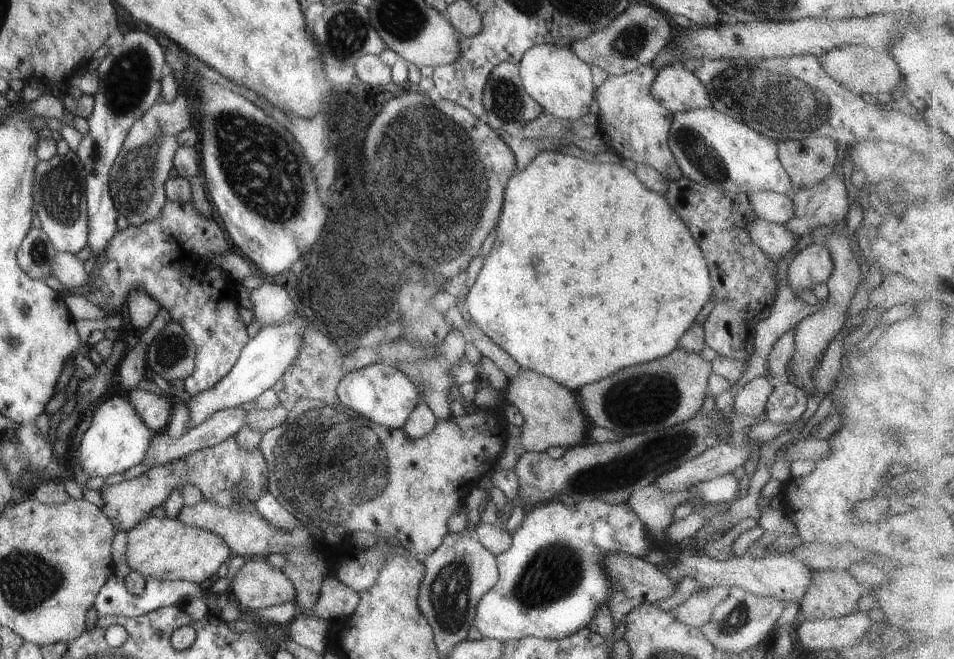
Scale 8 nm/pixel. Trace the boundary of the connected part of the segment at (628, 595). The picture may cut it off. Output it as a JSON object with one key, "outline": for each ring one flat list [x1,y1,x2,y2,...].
{"outline":[[608,555,604,557,606,573,610,576,610,592,605,605,610,611,610,616,614,621,614,628,622,622,625,614,641,604,654,604,660,599,672,596,676,590,676,582,673,581,665,572,658,569,654,559,641,559,626,555]]}

